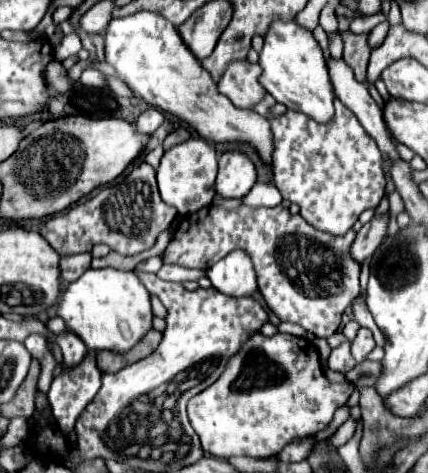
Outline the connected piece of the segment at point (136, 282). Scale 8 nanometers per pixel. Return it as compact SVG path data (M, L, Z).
M90 268L60 296L58 316L64 318L66 328L78 334L88 348L124 354L152 330L154 312L150 306L150 294L134 272L122 272L116 268Z

